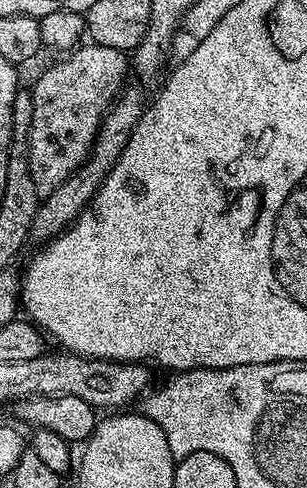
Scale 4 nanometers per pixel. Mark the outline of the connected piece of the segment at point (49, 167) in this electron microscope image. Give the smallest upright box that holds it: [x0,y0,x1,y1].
[29,44,131,196]

